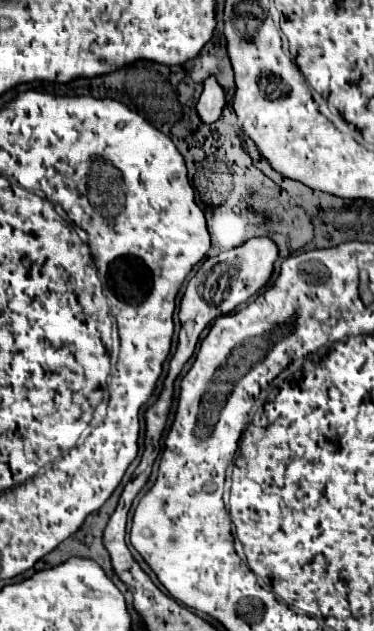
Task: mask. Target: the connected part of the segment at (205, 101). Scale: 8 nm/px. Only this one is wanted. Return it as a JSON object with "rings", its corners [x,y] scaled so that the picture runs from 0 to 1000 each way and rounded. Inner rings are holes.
{"rings":[[[559,122],[548,128],[548,141],[532,154],[532,163],[527,163],[527,179],[532,179],[532,189],[543,195],[575,195],[591,182],[591,173],[602,166],[602,147],[596,141],[586,138],[586,132],[575,128],[575,122]]]}

